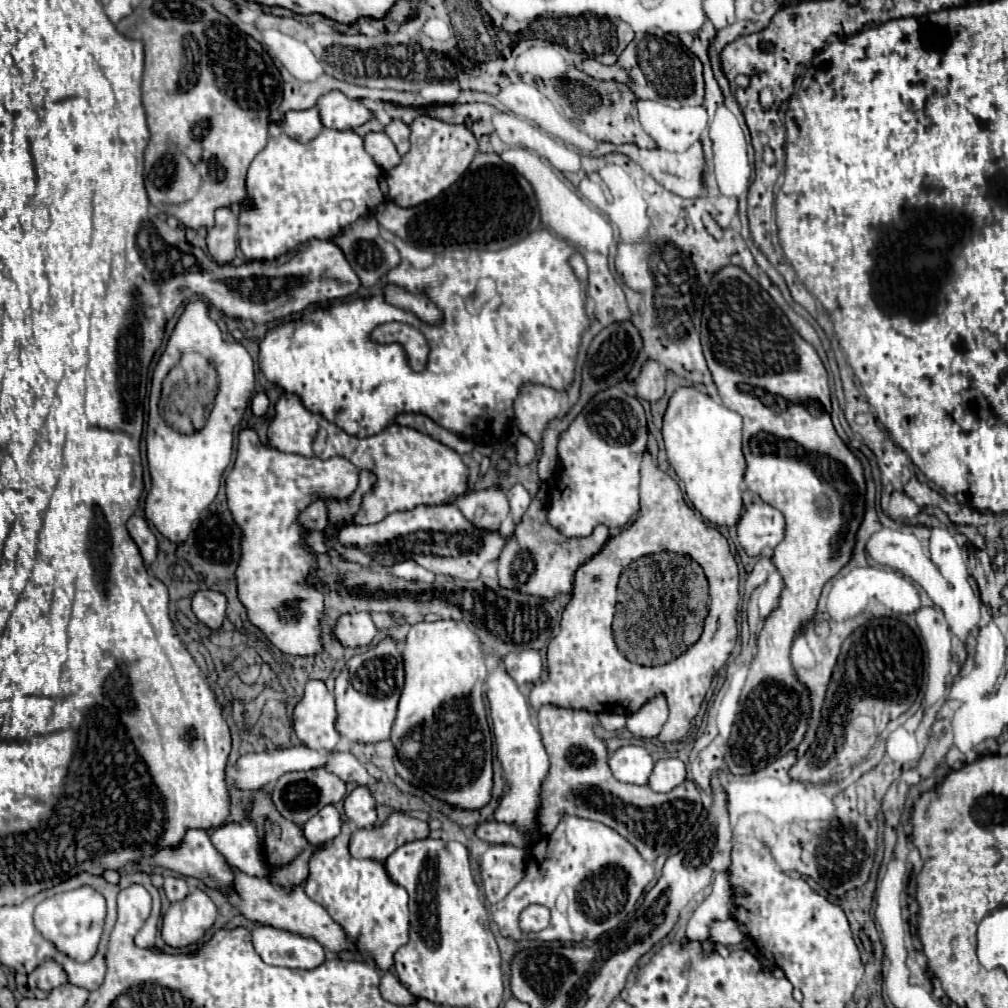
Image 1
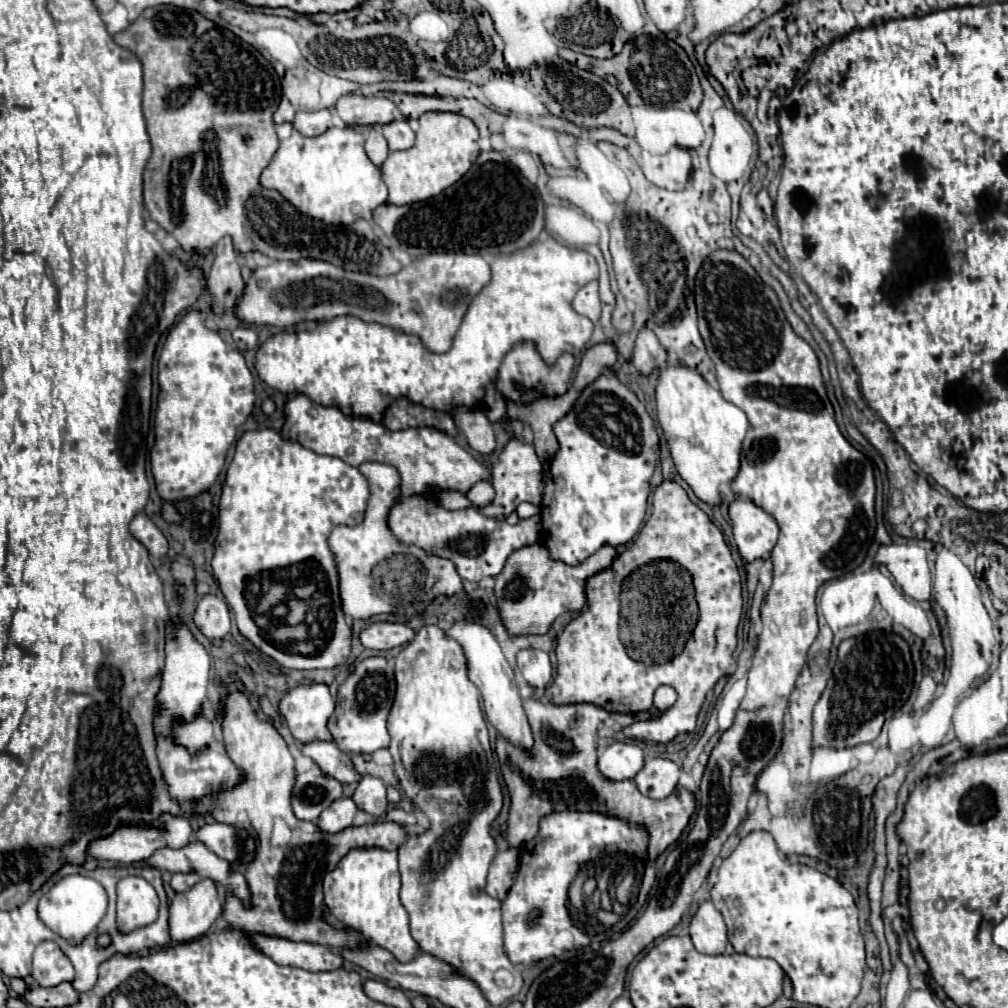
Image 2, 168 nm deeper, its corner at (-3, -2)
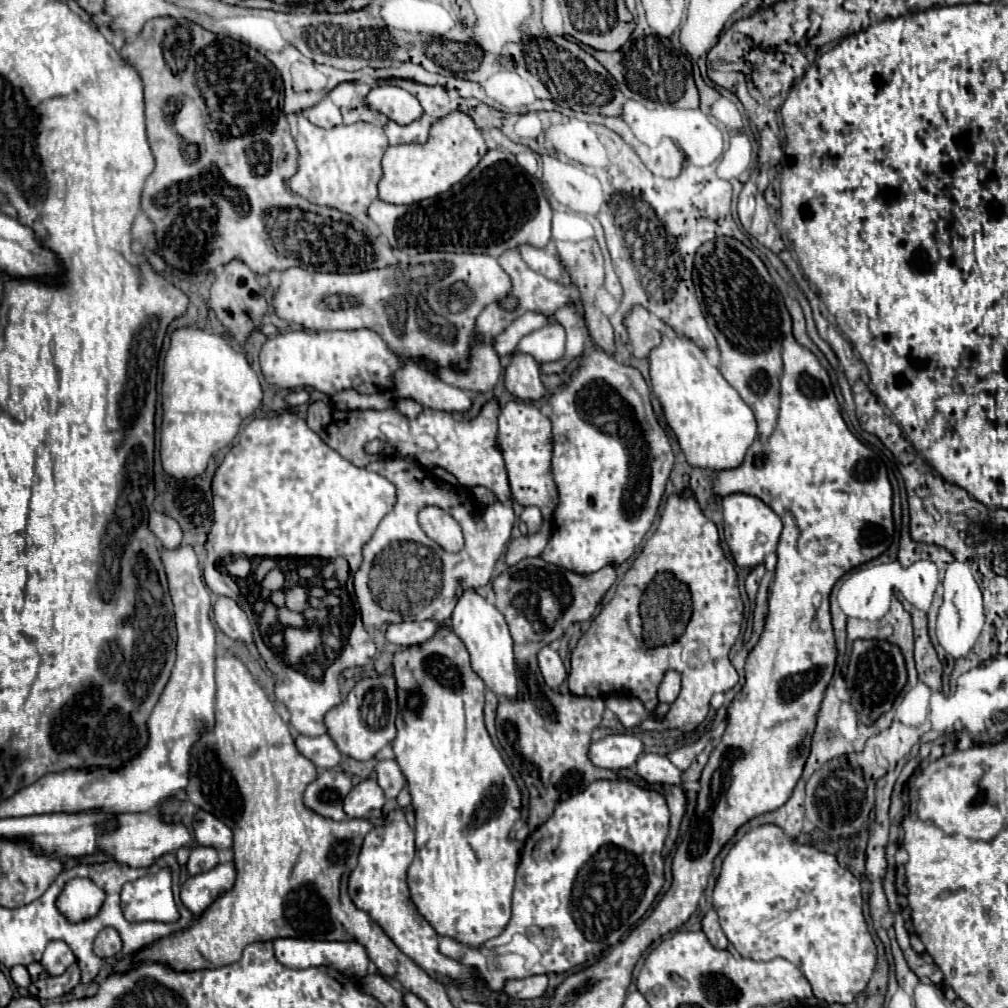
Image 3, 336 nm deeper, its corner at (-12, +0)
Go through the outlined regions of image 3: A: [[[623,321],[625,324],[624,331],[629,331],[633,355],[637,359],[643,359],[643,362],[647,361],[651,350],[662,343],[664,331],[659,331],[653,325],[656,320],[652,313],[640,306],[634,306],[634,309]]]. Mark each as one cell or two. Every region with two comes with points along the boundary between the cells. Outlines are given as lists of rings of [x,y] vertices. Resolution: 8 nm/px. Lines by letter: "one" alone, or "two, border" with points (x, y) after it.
A: one

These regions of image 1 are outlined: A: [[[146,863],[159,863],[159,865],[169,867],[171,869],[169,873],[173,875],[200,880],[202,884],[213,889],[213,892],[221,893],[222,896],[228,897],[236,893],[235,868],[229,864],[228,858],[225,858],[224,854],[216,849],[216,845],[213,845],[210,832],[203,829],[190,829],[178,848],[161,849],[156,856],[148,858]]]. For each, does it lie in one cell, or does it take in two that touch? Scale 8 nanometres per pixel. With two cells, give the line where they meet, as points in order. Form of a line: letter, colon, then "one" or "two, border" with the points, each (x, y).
A: one

